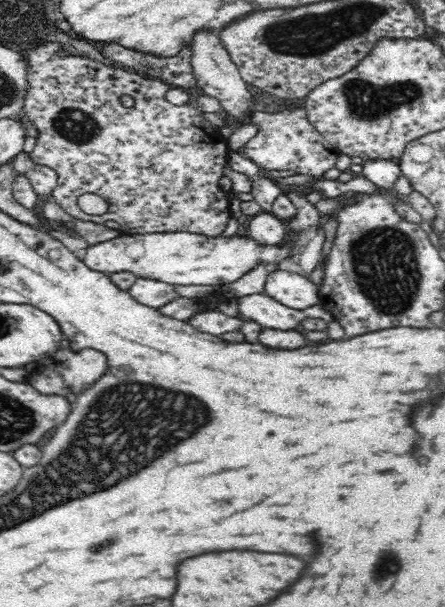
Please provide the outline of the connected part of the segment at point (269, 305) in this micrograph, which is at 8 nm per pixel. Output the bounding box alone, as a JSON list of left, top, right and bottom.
[237,293,334,330]

